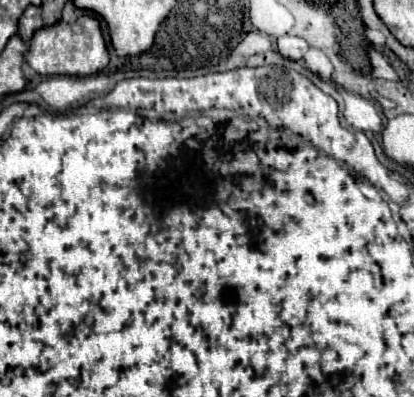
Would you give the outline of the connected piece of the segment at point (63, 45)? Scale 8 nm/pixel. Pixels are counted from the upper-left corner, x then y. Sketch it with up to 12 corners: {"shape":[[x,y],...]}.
{"shape":[[79,16],[33,36],[41,76],[91,76],[109,64],[99,20]]}

